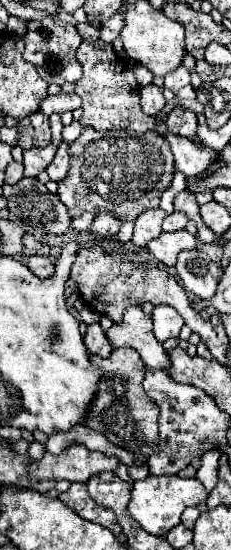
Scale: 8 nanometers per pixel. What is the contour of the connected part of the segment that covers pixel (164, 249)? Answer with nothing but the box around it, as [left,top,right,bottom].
[148,230,200,266]

